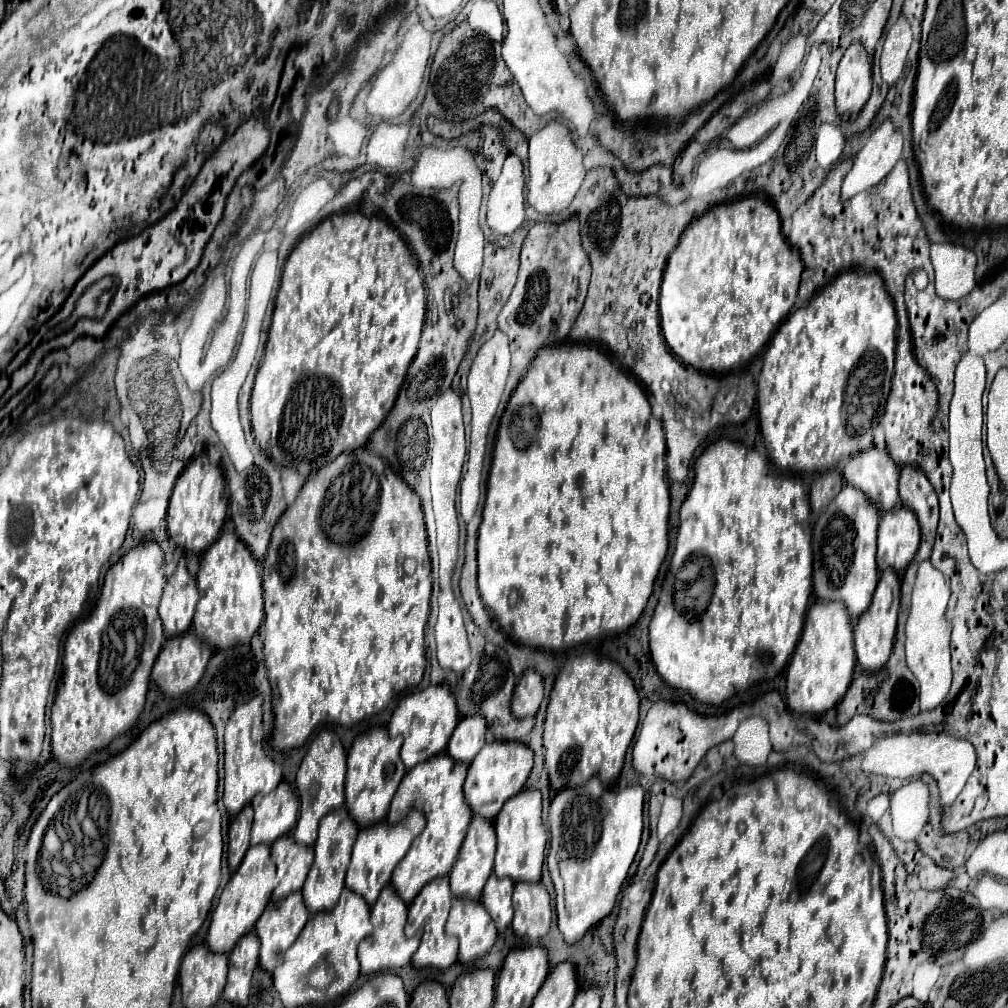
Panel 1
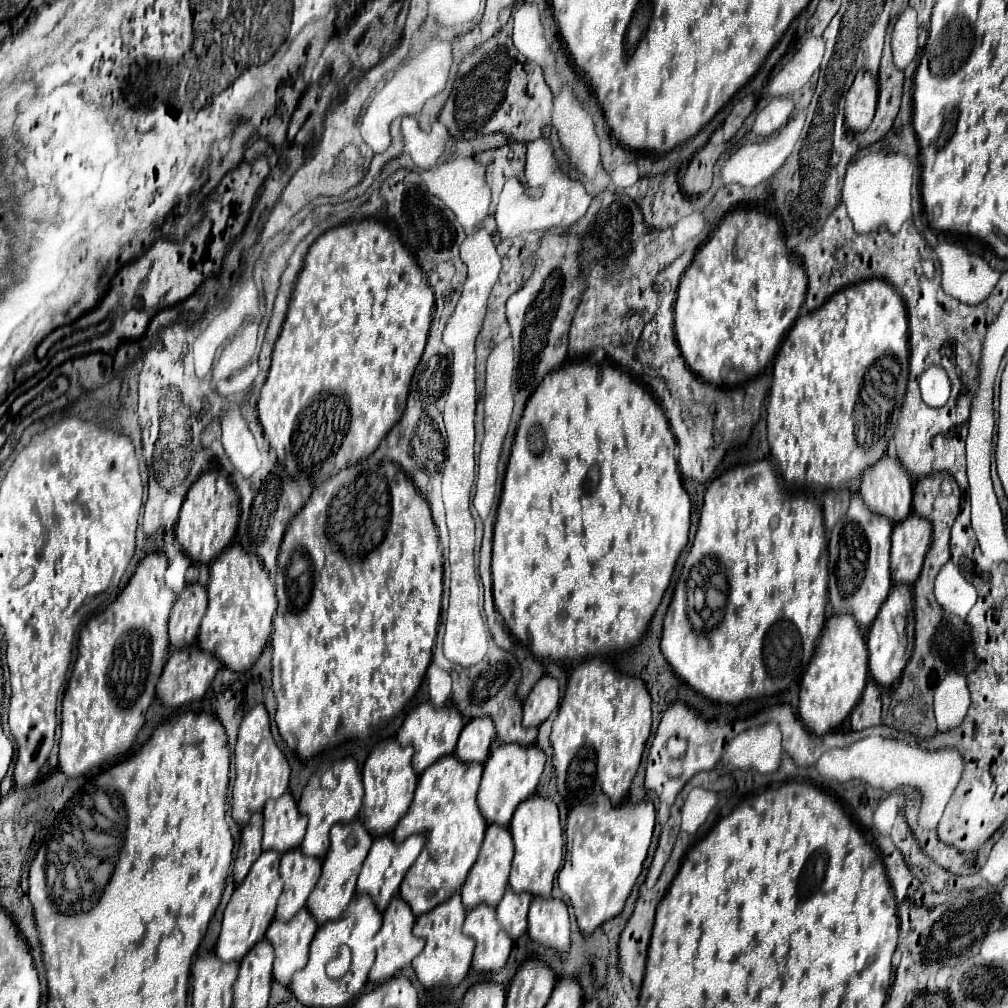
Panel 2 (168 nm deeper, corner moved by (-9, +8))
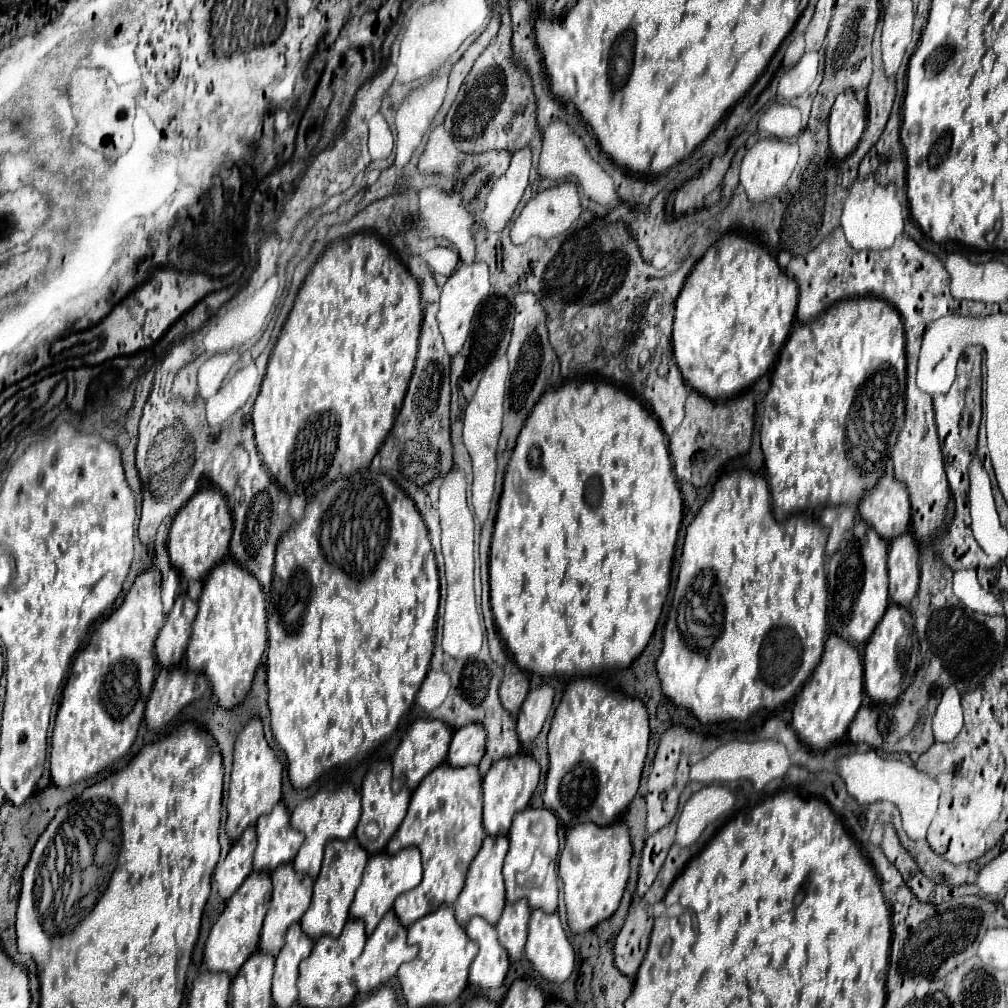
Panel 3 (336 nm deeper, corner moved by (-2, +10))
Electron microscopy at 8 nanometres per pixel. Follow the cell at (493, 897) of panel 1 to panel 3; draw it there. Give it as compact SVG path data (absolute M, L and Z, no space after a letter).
M519 900L519 904L505 906L503 916L501 916L499 924L495 926L497 934L499 934L499 942L509 952L513 962L521 960L521 956L523 956L525 942L527 942L529 916L531 916L531 910L527 908L527 904L523 904L523 900Z

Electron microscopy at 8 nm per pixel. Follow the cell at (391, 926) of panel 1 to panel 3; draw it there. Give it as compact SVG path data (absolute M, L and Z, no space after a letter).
M387 912L387 916L379 922L375 932L367 938L367 944L365 944L365 950L363 950L363 962L367 962L367 964L355 974L357 992L361 996L371 994L379 986L383 986L387 980L391 980L397 974L397 970L403 962L409 962L415 956L417 956L417 950L407 944L407 928L399 924L399 920L393 912Z

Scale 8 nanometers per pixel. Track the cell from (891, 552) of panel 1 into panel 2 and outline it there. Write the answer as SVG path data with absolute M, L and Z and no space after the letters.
M908 514L902 522L894 524L892 530L892 580L902 584L914 584L920 570L922 560L932 542L932 528L926 518L918 514Z

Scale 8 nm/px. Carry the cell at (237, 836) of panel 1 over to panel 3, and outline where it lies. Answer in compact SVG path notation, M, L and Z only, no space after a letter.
M247 828L243 836L231 846L227 858L215 868L215 882L219 888L219 896L223 900L229 900L235 890L245 882L245 878L253 872L251 862L253 862L253 852L255 852L255 828Z

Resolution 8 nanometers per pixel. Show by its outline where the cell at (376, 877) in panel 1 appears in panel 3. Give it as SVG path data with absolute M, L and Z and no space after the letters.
M407 848L407 850L401 850L399 854L383 852L383 856L371 856L363 872L363 882L357 888L355 900L351 904L349 918L363 920L365 932L367 936L371 936L371 932L377 928L383 916L393 908L395 898L407 890L413 890L419 882L421 882L421 856L417 848Z

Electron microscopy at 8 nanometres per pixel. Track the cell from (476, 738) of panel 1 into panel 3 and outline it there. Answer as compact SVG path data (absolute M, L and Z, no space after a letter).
M469 724L453 732L447 762L451 766L479 764L485 754L485 732L481 724Z

